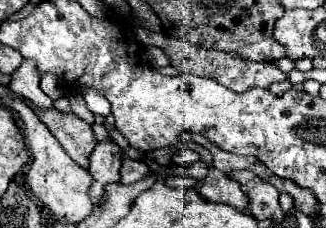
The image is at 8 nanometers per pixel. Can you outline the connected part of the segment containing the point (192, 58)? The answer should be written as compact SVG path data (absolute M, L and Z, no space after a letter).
M136 28L136 40L144 46L156 46L156 48L164 50L168 54L168 58L172 60L172 66L178 68L182 74L212 78L232 92L246 92L250 88L270 88L270 84L284 82L288 78L274 62L252 62L252 60L242 58L240 54L206 50L206 48L190 44L188 40L182 40L182 38L176 38L176 36L166 36L166 34L160 34L160 32L150 32L146 28Z

